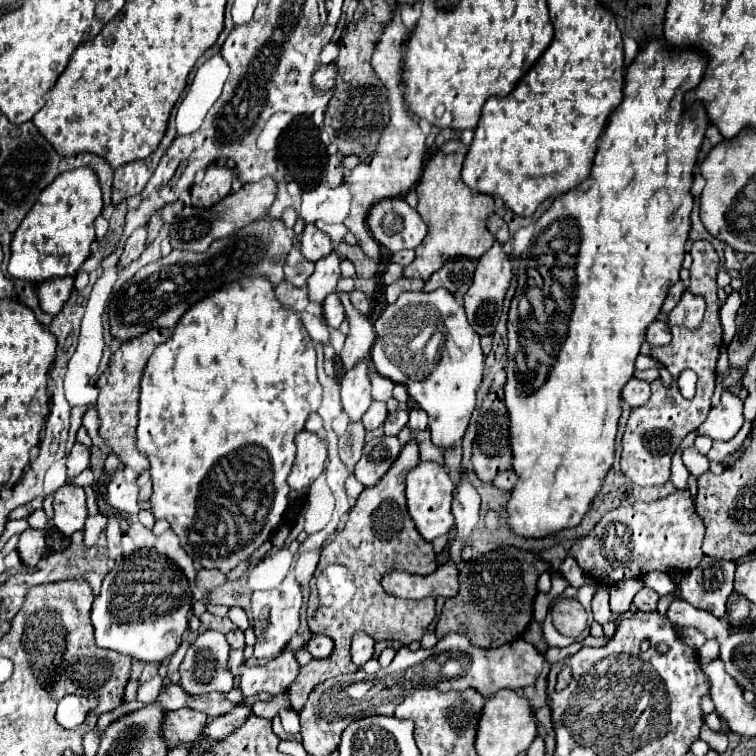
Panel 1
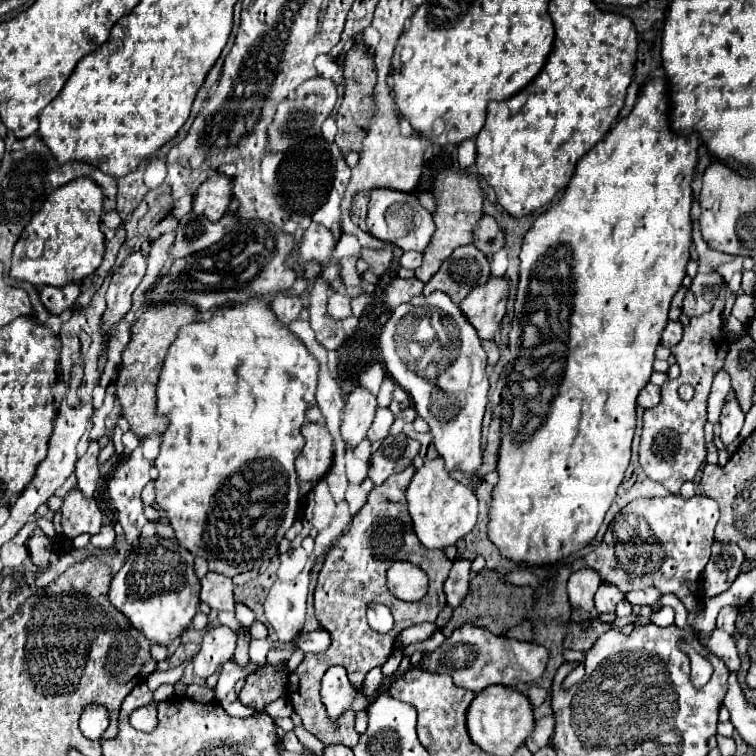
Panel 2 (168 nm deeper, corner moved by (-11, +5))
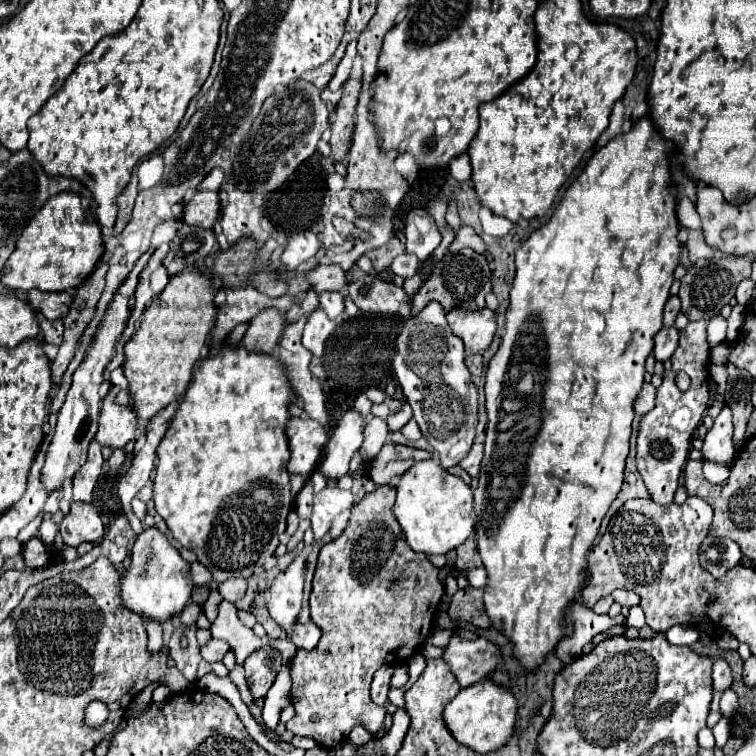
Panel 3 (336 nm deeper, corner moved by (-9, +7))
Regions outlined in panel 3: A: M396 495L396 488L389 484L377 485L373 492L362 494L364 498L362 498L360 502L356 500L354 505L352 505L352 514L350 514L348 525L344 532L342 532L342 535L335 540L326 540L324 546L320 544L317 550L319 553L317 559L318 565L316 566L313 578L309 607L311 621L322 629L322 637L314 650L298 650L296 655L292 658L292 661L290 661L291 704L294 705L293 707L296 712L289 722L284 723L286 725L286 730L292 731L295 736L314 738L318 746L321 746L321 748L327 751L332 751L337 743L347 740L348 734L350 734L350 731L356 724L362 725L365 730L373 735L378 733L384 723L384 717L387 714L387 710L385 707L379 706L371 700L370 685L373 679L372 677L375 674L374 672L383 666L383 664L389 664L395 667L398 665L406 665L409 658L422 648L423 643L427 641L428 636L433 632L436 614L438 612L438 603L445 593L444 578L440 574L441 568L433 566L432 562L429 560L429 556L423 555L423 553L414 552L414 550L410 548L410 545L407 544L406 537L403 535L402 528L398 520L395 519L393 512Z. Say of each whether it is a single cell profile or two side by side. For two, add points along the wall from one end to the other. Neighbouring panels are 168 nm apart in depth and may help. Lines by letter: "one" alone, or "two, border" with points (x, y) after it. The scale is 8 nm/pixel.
A: one

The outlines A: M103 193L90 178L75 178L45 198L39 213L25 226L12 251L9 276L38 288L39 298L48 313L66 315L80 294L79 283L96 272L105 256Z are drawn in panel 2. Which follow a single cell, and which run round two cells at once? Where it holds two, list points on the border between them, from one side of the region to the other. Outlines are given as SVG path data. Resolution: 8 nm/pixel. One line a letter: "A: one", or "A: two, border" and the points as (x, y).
A: two, border (77, 284), (71, 282), (60, 286), (43, 285), (38, 288)

